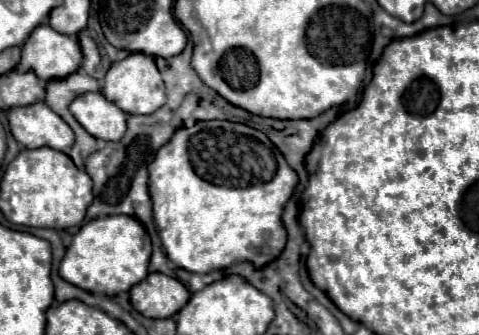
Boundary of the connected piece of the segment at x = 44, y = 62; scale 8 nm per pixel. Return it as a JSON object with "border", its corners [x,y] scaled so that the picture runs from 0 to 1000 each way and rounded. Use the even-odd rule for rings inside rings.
{"border":[[[102,75],[69,87],[44,146],[40,212],[69,212],[81,236],[127,236],[169,194],[169,140],[157,104],[132,104]]]}

